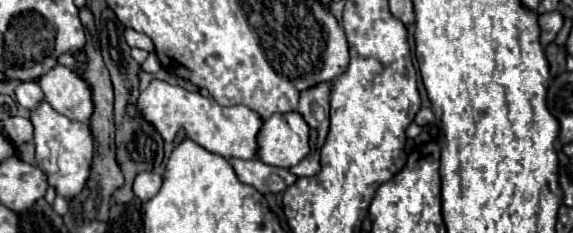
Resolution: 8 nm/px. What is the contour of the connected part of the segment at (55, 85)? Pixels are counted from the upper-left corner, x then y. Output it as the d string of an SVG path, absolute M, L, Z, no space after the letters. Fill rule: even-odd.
M56 66L48 74L40 78L40 88L44 90L44 100L60 114L88 122L94 104L92 104L92 90L76 72L68 66Z

